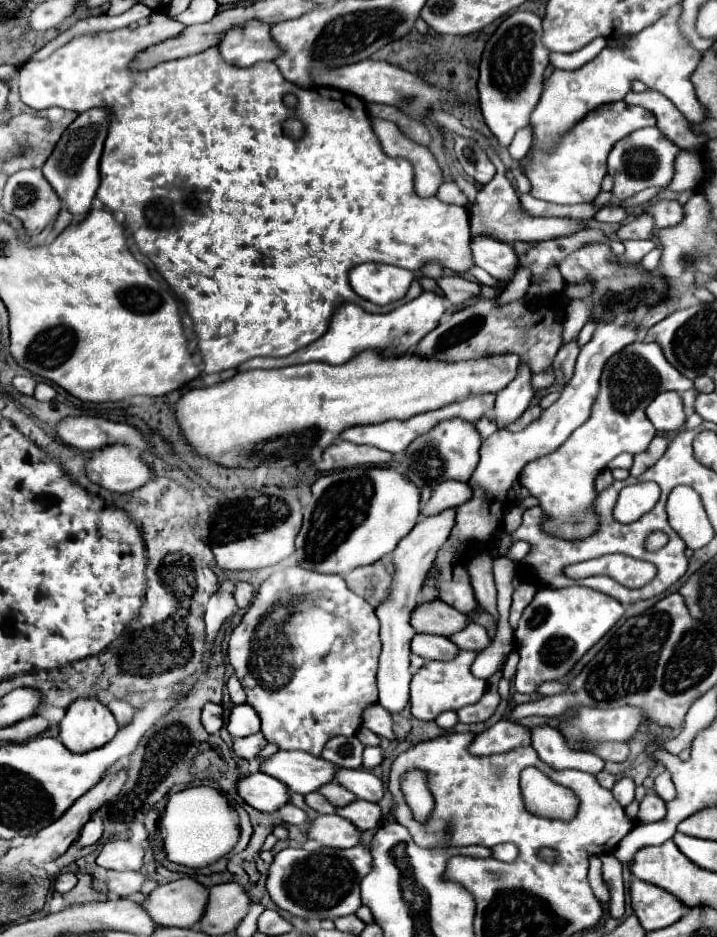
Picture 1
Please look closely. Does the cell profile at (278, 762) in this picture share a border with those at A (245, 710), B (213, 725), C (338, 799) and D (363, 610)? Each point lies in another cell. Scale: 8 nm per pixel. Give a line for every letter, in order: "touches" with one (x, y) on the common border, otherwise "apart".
A: apart
B: apart
C: touches (324, 783)
D: touches (300, 750)

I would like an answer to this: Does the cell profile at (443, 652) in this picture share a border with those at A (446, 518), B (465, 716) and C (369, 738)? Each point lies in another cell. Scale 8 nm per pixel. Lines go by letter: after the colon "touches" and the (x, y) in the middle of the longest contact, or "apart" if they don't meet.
A: touches (410, 642)
B: apart
C: apart

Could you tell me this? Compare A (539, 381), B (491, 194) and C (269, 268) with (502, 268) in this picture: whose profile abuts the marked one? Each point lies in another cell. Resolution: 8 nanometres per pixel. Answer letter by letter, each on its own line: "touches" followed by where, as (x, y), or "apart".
A: apart
B: touches (493, 236)
C: touches (469, 250)

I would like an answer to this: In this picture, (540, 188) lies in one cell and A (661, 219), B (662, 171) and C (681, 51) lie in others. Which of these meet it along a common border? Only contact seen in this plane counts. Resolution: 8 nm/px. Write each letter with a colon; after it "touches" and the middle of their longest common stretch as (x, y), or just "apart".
A: apart
B: touches (620, 139)
C: touches (576, 122)

